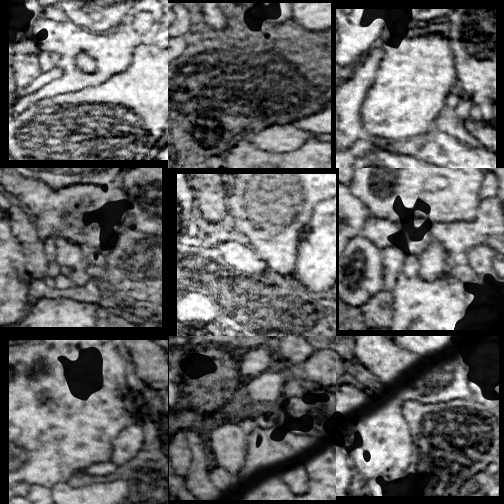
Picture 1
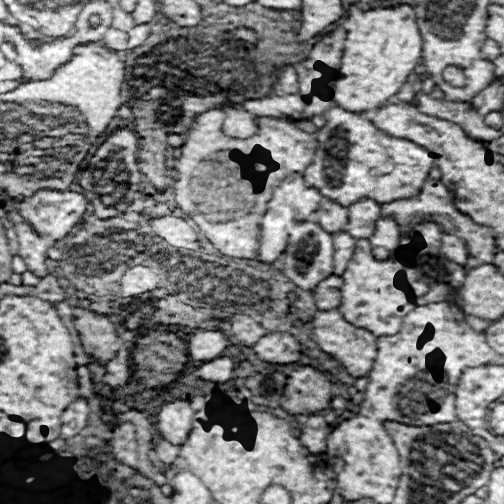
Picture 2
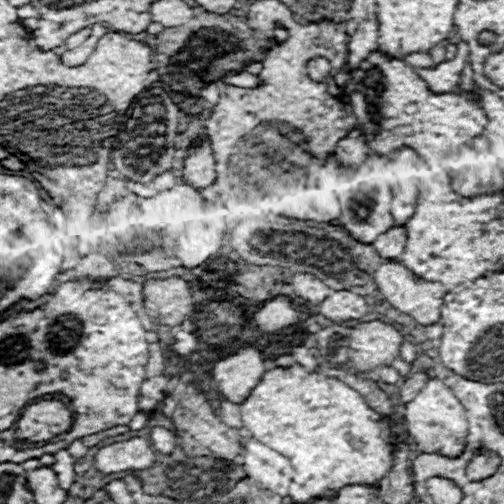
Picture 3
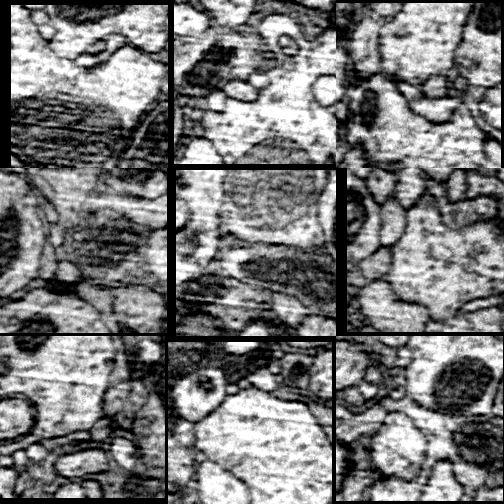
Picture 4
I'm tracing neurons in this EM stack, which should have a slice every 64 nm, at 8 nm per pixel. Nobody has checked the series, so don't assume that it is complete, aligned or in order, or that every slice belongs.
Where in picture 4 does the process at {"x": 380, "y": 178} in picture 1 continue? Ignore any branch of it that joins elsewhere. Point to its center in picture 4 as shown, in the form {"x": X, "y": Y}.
{"x": 395, "y": 141}

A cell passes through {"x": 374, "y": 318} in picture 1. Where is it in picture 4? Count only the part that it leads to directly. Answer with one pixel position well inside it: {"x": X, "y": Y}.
{"x": 375, "y": 268}

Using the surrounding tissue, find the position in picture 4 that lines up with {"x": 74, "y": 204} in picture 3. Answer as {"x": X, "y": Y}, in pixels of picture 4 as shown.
{"x": 66, "y": 208}

